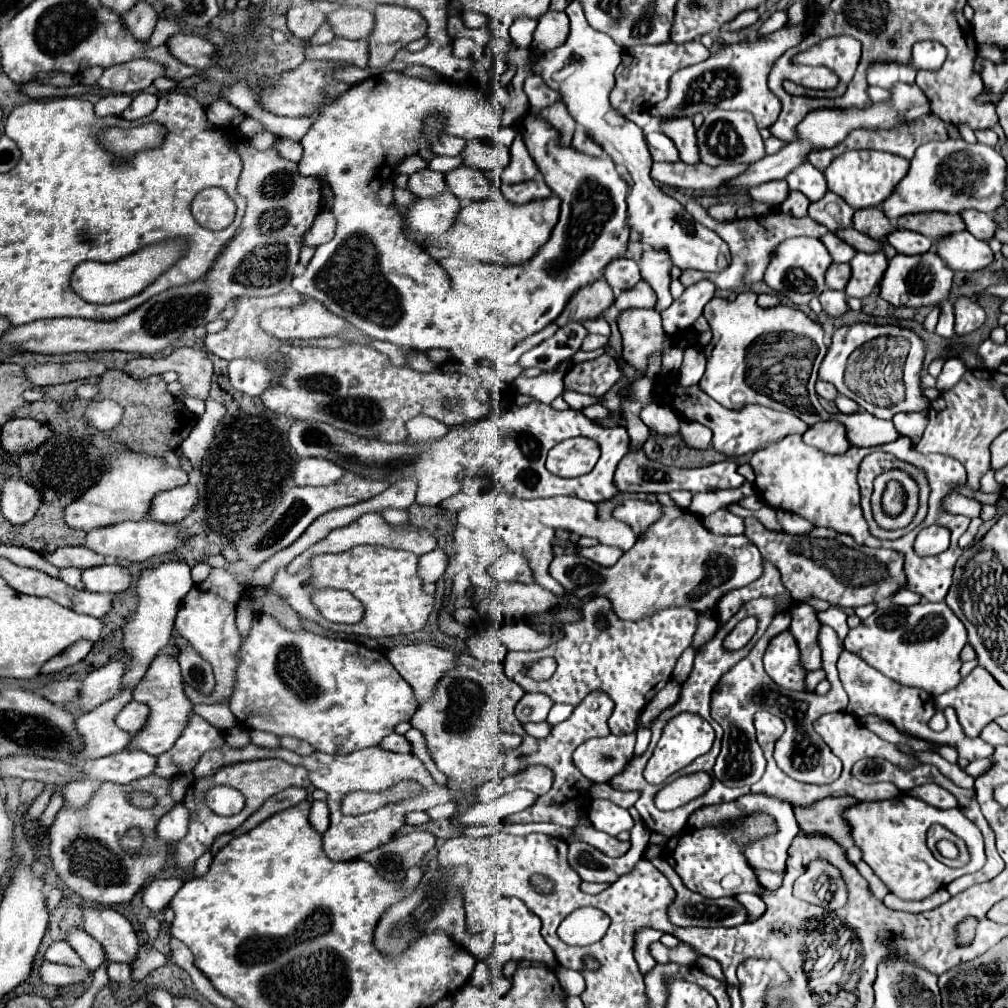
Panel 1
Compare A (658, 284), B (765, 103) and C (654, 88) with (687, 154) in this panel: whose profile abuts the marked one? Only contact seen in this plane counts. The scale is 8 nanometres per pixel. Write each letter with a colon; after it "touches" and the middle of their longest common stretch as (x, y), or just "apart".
A: apart
B: touches (676, 116)
C: apart

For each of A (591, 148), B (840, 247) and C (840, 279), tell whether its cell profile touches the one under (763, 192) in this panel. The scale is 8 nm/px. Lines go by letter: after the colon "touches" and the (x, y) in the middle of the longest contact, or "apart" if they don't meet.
A: apart
B: apart
C: apart

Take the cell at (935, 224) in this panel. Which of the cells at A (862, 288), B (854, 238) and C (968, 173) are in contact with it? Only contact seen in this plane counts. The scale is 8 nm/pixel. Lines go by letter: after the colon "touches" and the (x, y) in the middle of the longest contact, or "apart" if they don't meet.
A: apart
B: apart
C: touches (926, 211)

